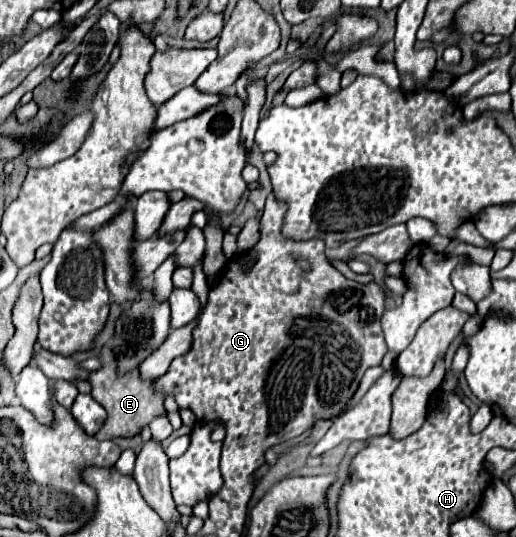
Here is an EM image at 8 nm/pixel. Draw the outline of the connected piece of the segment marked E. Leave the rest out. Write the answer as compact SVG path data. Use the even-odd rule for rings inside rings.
M108 346L100 350L100 370L90 372L88 382L92 386L92 396L106 408L108 418L104 426L94 434L96 440L112 440L116 436L134 436L142 426L150 424L158 414L164 414L164 398L156 398L152 390L148 390L148 380L142 382L138 378L138 370L134 374L124 374L124 378L116 378L116 366L112 366L112 352Z

